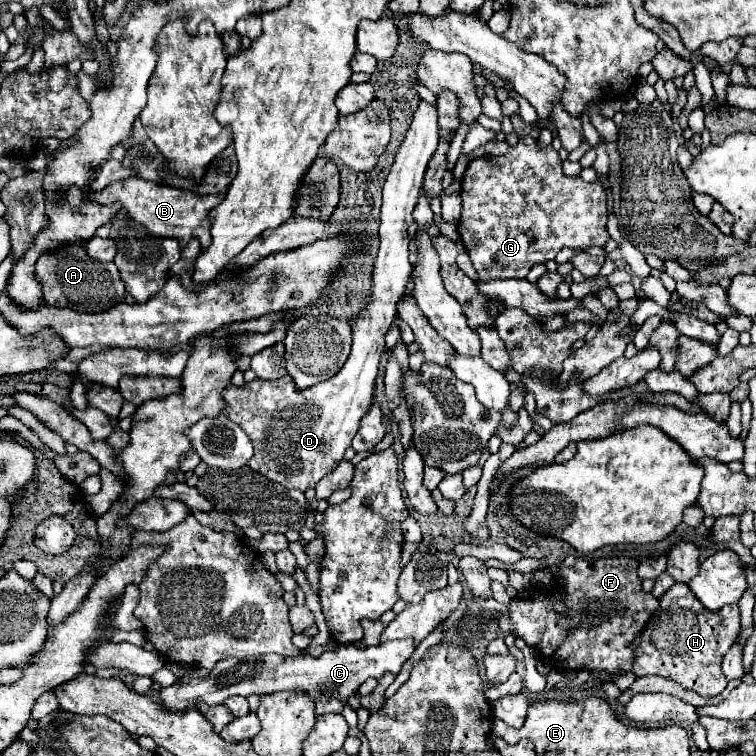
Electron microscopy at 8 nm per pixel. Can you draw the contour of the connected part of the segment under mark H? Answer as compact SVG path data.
M674 584L662 598L660 608L648 622L636 644L636 660L632 672L638 676L658 674L698 692L704 698L718 696L728 686L720 662L740 632L740 610L736 604L718 612L704 610L686 584Z

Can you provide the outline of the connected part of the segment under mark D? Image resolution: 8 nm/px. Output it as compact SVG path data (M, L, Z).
M420 102L412 124L408 128L406 138L402 140L402 146L396 154L394 166L384 182L384 202L382 202L382 216L380 216L380 230L378 230L378 238L380 238L380 248L374 260L374 270L372 270L372 294L370 300L366 302L366 306L362 308L362 312L354 318L352 324L352 352L348 362L344 364L344 368L324 380L318 382L306 390L300 390L292 378L282 376L278 380L252 380L246 382L244 386L226 386L224 388L224 414L236 422L252 440L254 444L254 456L250 458L248 466L260 474L264 474L266 478L270 478L272 482L280 484L280 486L288 486L288 490L300 490L306 492L308 488L314 488L318 484L320 478L324 478L326 474L330 474L338 462L344 456L344 450L350 448L354 434L360 428L360 420L362 416L370 410L372 406L372 396L374 396L374 382L378 376L378 366L380 366L380 358L382 352L386 348L384 342L384 334L388 332L390 324L394 322L396 316L396 302L404 296L406 284L410 280L412 274L412 264L408 260L408 244L410 244L410 236L408 236L408 228L410 224L414 224L412 218L412 210L418 202L418 196L422 192L422 180L424 180L424 172L426 172L426 164L432 158L434 150L438 144L438 116L436 116L436 106L428 104L428 102Z

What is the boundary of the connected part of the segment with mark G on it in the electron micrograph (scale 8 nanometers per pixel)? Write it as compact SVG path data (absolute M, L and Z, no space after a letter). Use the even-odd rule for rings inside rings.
M522 136L518 140L518 144L510 146L504 156L480 156L480 158L470 160L470 164L468 164L468 168L462 176L460 196L462 196L462 218L460 218L460 224L458 224L458 234L460 234L460 240L462 240L466 252L472 260L476 272L478 272L478 278L484 280L484 282L490 282L490 280L496 280L496 278L526 278L526 274L530 272L530 268L534 264L546 264L548 260L554 260L556 254L562 248L588 248L588 246L600 246L602 248L610 238L608 232L606 232L608 212L606 212L606 192L604 192L602 184L600 182L588 184L578 176L566 176L562 172L562 160L560 160L558 152L552 146L538 148L538 140L532 138L532 136Z

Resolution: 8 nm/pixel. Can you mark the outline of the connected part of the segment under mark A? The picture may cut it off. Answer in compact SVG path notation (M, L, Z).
M74 244L70 248L62 248L56 254L48 254L38 260L38 278L44 284L44 304L72 308L78 312L104 312L112 306L120 304L126 296L124 282L120 280L114 262L94 262L88 258L84 244Z

